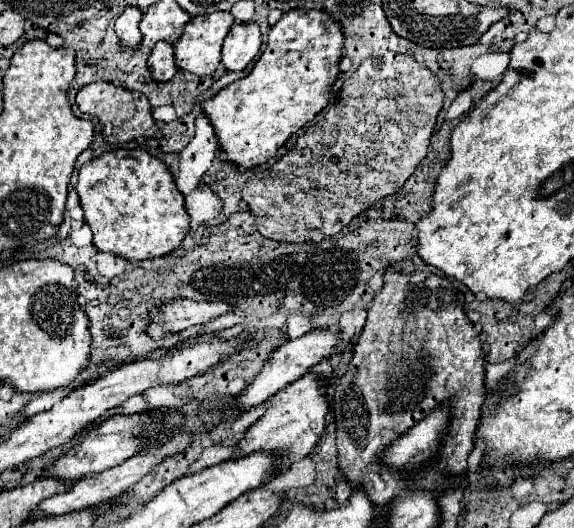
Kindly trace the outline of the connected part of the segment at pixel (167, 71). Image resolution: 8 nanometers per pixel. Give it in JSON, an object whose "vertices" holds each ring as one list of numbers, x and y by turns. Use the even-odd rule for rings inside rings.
{"vertices":[[158,41,154,45,154,49,150,51,148,67,150,67,150,73,152,73,154,81,170,81,178,71,178,67,174,63,172,45,164,43,164,41]]}

